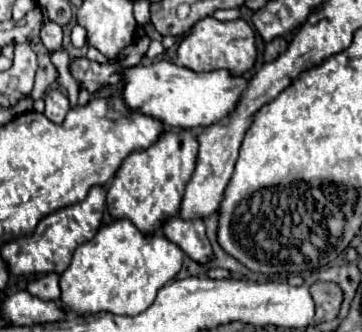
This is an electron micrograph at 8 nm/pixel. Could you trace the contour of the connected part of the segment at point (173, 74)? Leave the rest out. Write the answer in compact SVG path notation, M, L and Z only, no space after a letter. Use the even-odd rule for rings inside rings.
M81 57L71 63L71 75L89 93L99 91L105 83L121 85L123 99L131 109L157 117L167 127L181 127L181 129L209 127L213 123L223 121L235 109L241 93L247 89L247 79L243 75L233 75L227 69L195 73L167 59L161 59L147 67L121 69L117 63L101 65Z

